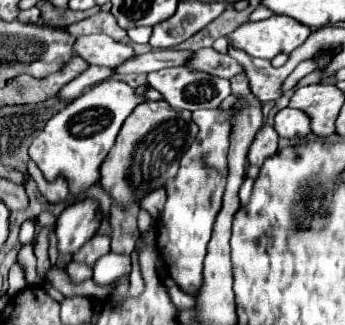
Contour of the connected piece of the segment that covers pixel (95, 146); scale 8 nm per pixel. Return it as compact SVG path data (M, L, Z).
M103 80L59 110L29 146L31 160L47 180L65 176L71 194L79 194L99 182L99 166L109 154L125 118L139 104L135 90L119 80Z

